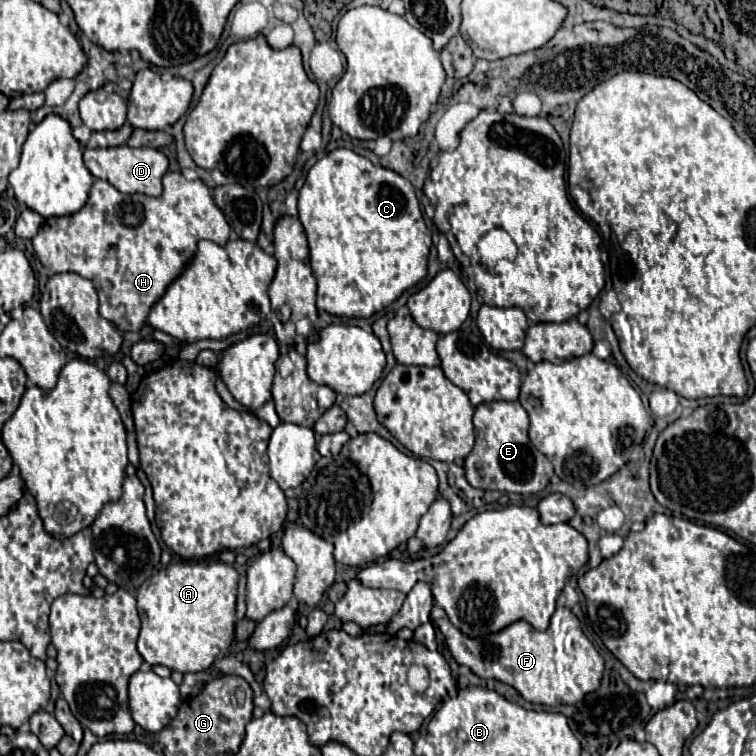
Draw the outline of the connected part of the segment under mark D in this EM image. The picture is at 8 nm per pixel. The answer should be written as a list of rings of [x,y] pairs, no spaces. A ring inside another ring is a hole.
[[[116,146],[116,148],[86,148],[84,150],[84,164],[94,178],[108,180],[120,192],[140,192],[146,196],[160,196],[162,194],[162,176],[168,170],[168,158],[164,152],[156,148],[130,148],[130,146]]]

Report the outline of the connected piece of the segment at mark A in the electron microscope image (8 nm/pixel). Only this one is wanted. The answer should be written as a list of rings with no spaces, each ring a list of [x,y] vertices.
[[[176,562],[168,568],[160,570],[152,578],[148,578],[138,590],[138,614],[142,620],[140,636],[138,636],[138,652],[150,664],[162,664],[170,670],[186,672],[202,672],[208,670],[214,662],[218,652],[228,648],[230,638],[234,636],[234,622],[236,622],[236,586],[238,586],[238,572],[232,566],[222,562]]]

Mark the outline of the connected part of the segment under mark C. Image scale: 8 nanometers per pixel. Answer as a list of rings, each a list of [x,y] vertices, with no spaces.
[[[348,148],[332,150],[308,170],[298,194],[298,220],[308,238],[310,266],[317,282],[317,308],[332,316],[370,318],[426,276],[432,238],[412,184],[388,168],[374,166],[368,158]]]

